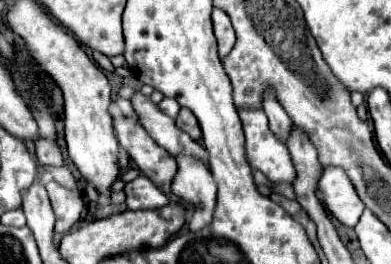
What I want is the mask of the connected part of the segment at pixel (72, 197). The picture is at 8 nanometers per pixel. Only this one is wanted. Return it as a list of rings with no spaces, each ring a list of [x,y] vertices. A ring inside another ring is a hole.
[[[56,181],[46,183],[46,191],[52,203],[52,211],[56,215],[54,233],[68,233],[70,227],[80,219],[82,213],[82,195],[80,193],[68,193],[68,189],[56,185]]]

